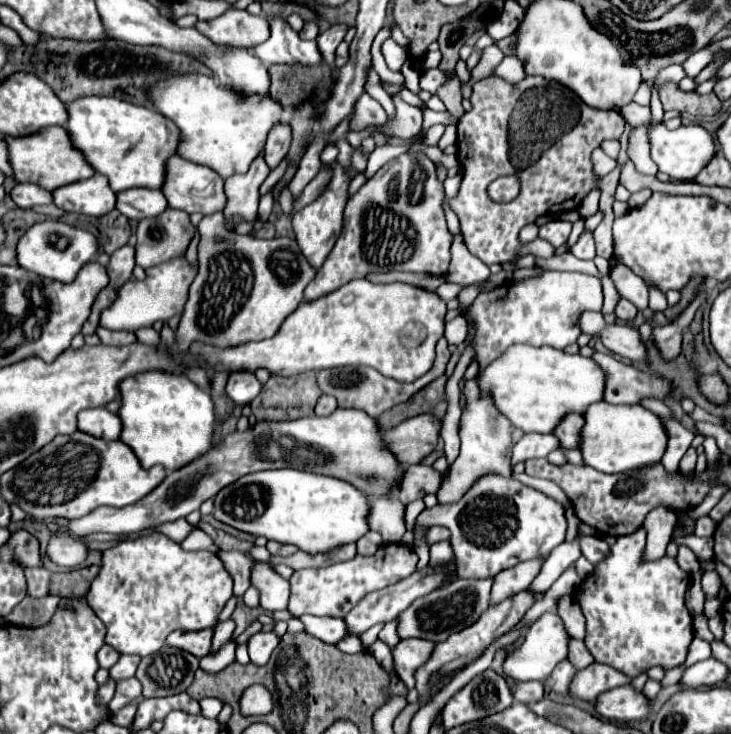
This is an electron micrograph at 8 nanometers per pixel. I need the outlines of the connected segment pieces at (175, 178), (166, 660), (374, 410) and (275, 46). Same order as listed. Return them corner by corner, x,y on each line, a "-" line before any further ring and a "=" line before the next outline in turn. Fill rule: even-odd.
173,156
173,160
167,162
167,178
165,178
165,184
161,190
171,208
183,210
187,214
199,212
203,216
209,216
213,212
223,212
225,204
227,204
227,198
223,192
223,178
217,172
213,172
211,168
189,162
181,156
=
163,646
153,656
143,656
137,680
143,684
143,698
165,698
185,692
199,668
199,660
179,648
=
441,338
437,342
437,358
435,358
435,364
433,368
423,374
421,378
417,378
415,382
411,384
405,384
405,382
399,382
399,380
393,380
393,378
387,378
383,374
379,374
377,370
369,368
369,366
359,366
359,368
331,368
331,370
321,370
317,372
317,384
319,388
323,390
323,394
331,394
337,398
339,406
343,408
361,408
365,412
369,412
371,416
379,416
383,414
385,410
393,408
395,404
401,404
401,402
407,402
415,392
419,392
421,388
425,388
425,384
433,382
437,376
441,376
445,372
445,366
451,358
451,352
447,350
447,340
=
271,16
269,26
271,26
269,40
255,48
255,56
259,56
265,64
315,66
323,62
317,42
301,40
299,34
285,20

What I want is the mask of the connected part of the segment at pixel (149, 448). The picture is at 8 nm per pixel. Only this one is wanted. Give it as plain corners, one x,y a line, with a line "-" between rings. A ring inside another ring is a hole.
141,372
141,376
131,376
129,380
123,380
119,418
123,422
123,432
119,440
123,440
133,448
143,468
159,464
165,470
179,470
191,464
193,460
201,458
213,446
213,432
215,432
213,398
207,392
203,392
197,384
193,384
185,374
169,376
167,372

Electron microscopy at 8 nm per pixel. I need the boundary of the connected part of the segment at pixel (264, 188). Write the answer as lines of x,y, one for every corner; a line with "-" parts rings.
284,158
281,163
270,172
265,182
260,186
260,196
265,195
283,176
284,172
288,167
288,163

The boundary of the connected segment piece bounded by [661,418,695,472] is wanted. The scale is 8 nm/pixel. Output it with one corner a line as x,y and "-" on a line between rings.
663,418
663,424
665,424
665,430
669,434
669,446
667,446
667,452
663,456
663,466
669,470
669,472
677,472
679,468
679,460
683,458
683,454
687,452
687,448
691,446
691,440
695,438
683,424
679,424
677,420
667,420

